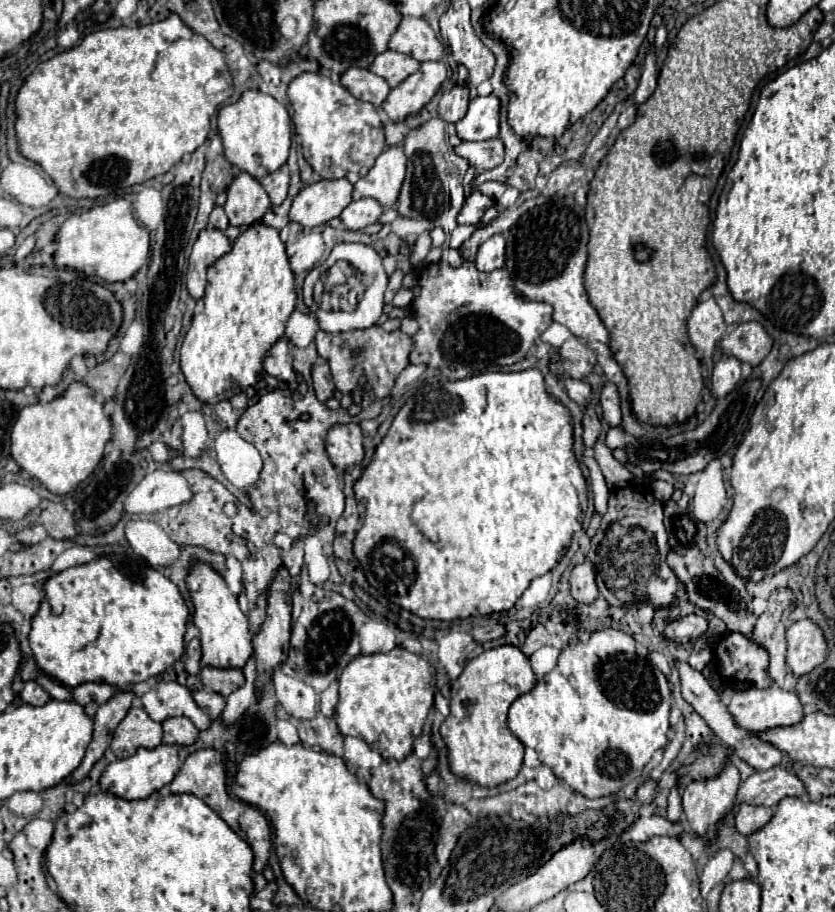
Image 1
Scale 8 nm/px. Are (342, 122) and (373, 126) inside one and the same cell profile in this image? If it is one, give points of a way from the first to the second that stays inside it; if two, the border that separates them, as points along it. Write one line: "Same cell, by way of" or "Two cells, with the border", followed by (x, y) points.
Same cell, by way of (369, 117)

